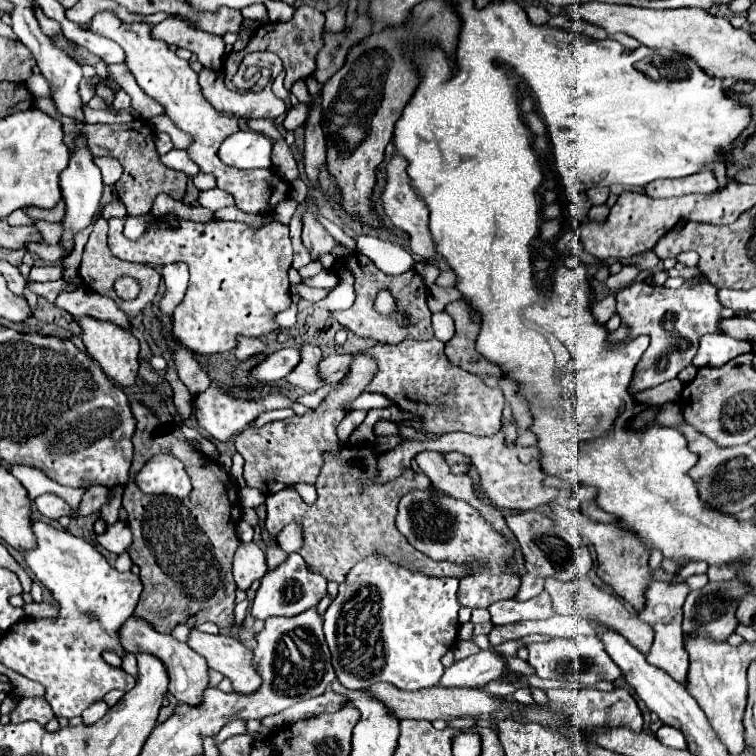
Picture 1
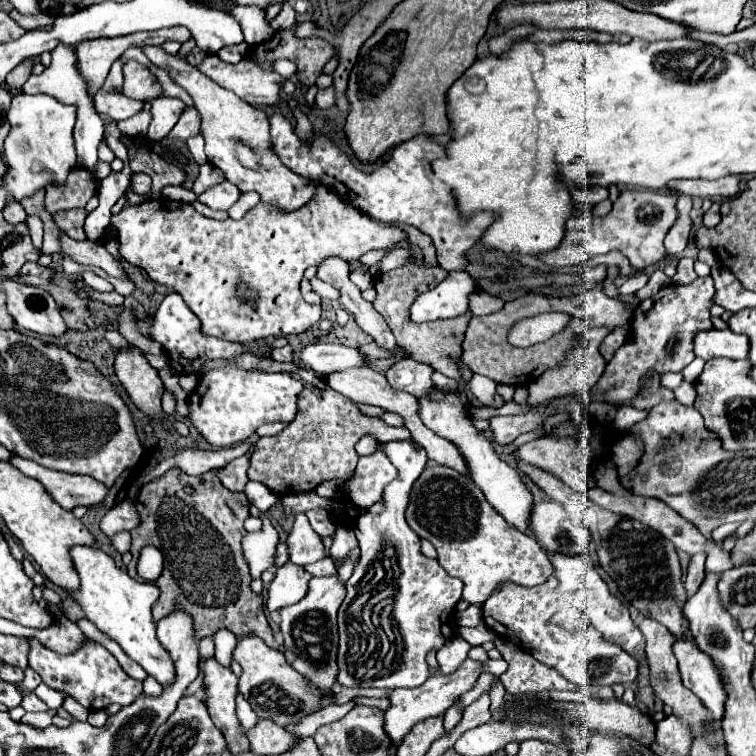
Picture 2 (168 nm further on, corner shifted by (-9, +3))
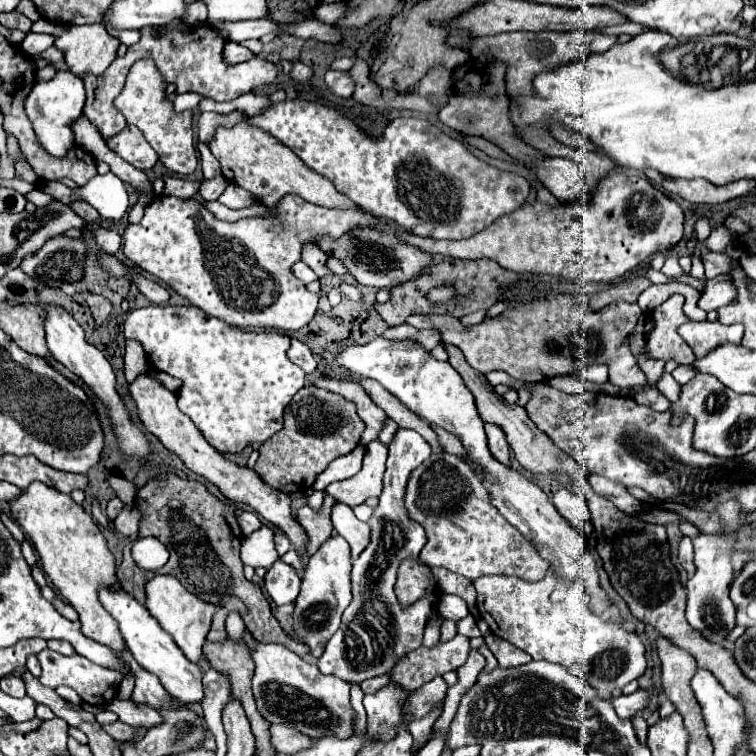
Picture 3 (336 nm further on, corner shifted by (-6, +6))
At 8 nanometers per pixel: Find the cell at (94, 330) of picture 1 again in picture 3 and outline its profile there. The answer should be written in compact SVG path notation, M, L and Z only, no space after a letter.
M150 374L138 376L130 384L130 394L136 400L142 424L146 426L146 430L150 430L164 444L164 448L168 452L176 454L184 462L184 466L188 470L192 470L198 476L202 476L208 482L212 482L230 502L248 504L264 520L268 520L270 524L274 524L276 528L280 528L288 536L288 540L292 542L292 546L296 548L298 556L302 560L306 560L306 530L302 530L302 526L298 526L296 518L292 516L290 494L274 490L272 486L266 486L266 482L262 482L262 478L254 470L250 470L246 466L238 466L236 462L224 458L218 450L214 450L214 446L210 446L206 442L206 438L202 438L202 432L194 426L194 422L190 418L186 418L186 414L182 414L178 410L176 396L172 392L168 392L154 376L150 376Z

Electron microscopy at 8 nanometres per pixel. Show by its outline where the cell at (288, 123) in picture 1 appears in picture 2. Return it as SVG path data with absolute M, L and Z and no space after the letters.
M333 87L329 89L319 89L315 95L315 105L319 109L329 109L335 105L335 97L333 97Z

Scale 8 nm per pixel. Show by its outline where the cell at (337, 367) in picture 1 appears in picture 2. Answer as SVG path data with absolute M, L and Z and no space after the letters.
M375 343L363 345L363 347L359 347L359 351L361 351L361 355L365 357L367 367L369 367L369 369L375 369L375 371L381 371L381 373L385 373L395 361L399 361L399 359L405 357L401 349L395 349L395 355L393 355L393 353L385 351L385 349L381 349L381 347L377 349Z

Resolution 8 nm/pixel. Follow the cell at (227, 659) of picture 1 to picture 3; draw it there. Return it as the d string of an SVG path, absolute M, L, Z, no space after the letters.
M256 644L252 648L256 672L252 678L252 692L260 714L270 724L286 724L310 738L350 738L354 732L354 710L350 706L350 682L326 676L316 664L308 664L284 644Z

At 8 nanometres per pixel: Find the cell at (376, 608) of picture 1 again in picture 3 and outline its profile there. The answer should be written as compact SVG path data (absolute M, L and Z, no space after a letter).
M398 428L390 446L384 474L384 490L380 504L374 508L368 526L372 530L370 544L352 566L352 604L342 614L338 632L330 638L324 654L316 660L322 674L338 676L346 682L364 682L374 676L388 674L392 666L410 650L422 644L422 634L428 618L436 612L438 592L428 594L408 610L400 606L394 594L396 570L404 558L416 558L428 542L426 530L414 522L404 508L404 490L408 476L430 456L430 444L414 430Z

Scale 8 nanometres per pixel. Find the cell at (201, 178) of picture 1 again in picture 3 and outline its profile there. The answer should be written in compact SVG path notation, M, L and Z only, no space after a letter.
M164 176L164 194L170 196L178 196L178 198L190 198L196 194L200 182L190 182L190 180L182 180L182 178L172 178L172 176Z

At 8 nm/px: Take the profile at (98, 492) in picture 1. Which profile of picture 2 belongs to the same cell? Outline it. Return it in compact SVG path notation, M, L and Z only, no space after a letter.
M17 455L13 457L11 465L15 465L27 477L41 481L45 491L53 497L53 501L57 501L57 505L61 505L67 511L79 505L91 507L95 503L101 503L107 495L107 487L87 475L69 475L61 471L51 471L37 465L35 461Z

